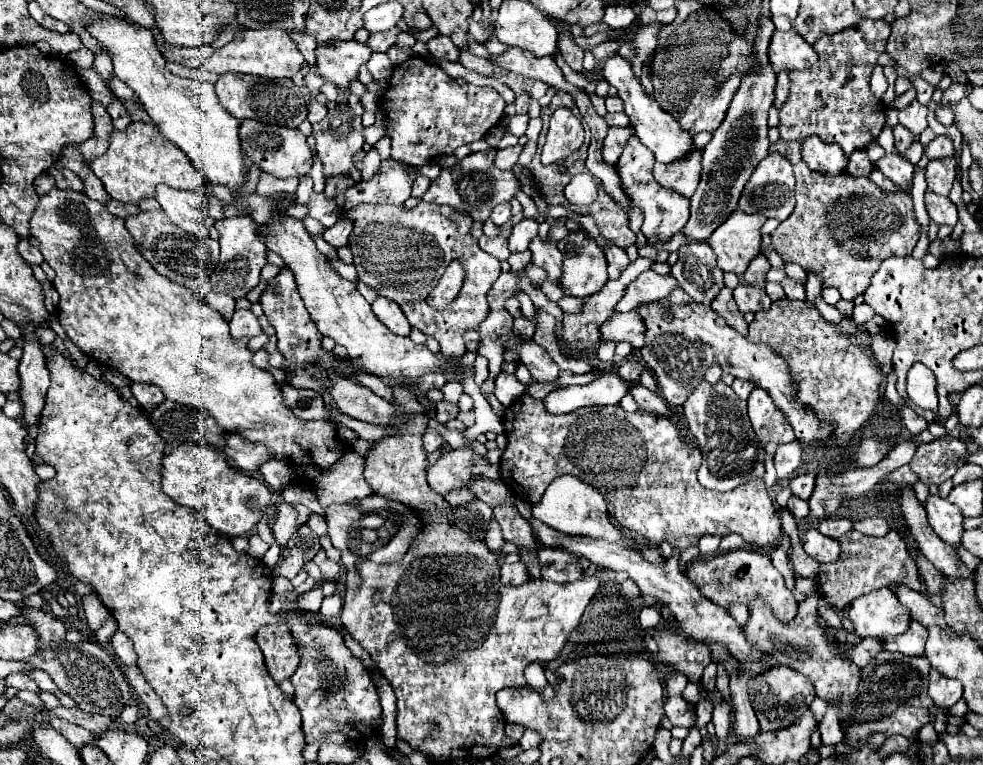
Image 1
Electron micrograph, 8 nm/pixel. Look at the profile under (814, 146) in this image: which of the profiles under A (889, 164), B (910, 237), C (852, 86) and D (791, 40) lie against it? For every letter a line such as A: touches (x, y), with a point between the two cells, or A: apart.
A: apart
B: touches (818, 171)
C: touches (827, 143)
D: apart

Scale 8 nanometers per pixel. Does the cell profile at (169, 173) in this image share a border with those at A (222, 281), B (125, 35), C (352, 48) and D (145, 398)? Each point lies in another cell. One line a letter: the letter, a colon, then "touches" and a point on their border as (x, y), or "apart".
A: apart
B: touches (181, 151)
C: apart
D: apart

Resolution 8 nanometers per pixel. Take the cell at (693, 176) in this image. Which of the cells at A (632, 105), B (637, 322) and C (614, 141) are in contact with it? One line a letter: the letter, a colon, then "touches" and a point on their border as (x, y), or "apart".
A: touches (674, 159)
B: apart
C: apart

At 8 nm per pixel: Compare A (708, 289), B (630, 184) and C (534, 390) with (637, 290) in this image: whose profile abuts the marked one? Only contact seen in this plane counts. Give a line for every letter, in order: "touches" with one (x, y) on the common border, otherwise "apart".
A: touches (675, 279)
B: apart
C: apart

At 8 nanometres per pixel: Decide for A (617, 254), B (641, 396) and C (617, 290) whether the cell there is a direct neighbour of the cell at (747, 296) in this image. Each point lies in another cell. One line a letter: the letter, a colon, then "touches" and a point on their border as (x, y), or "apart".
A: apart
B: apart
C: apart

